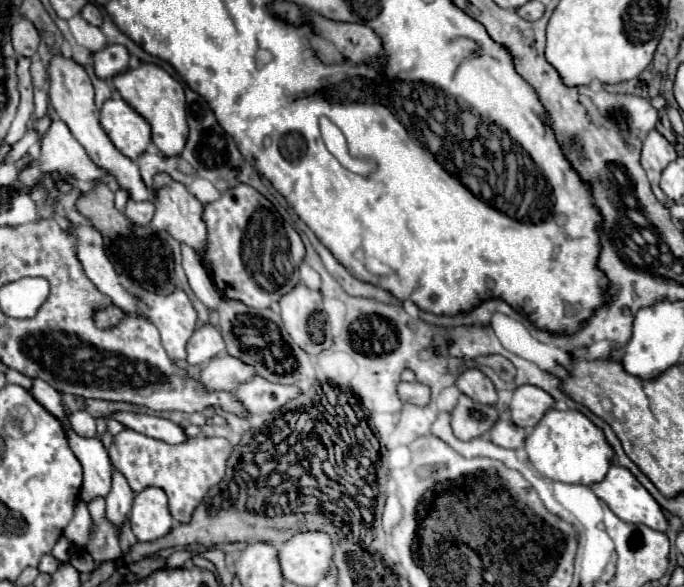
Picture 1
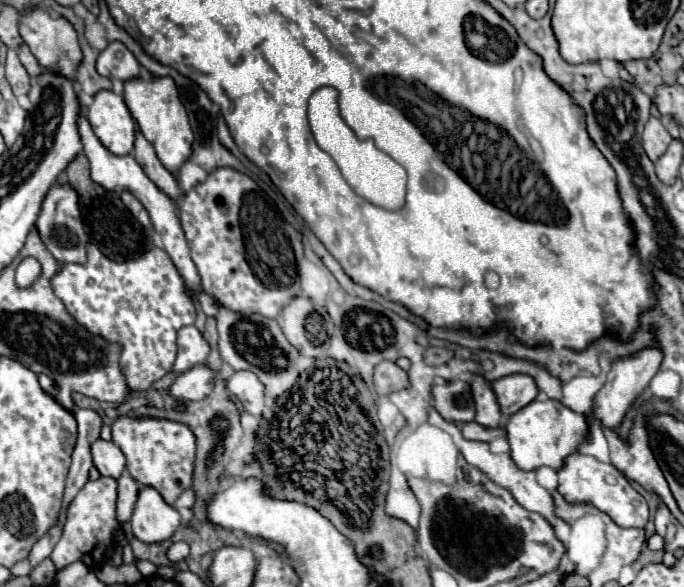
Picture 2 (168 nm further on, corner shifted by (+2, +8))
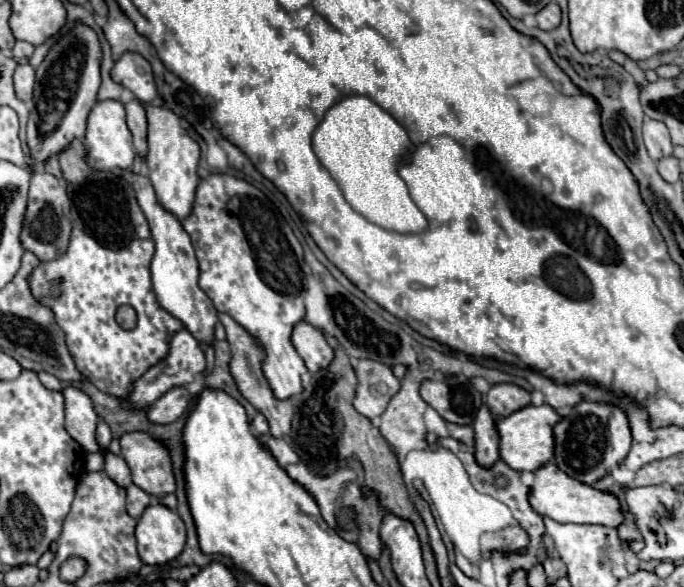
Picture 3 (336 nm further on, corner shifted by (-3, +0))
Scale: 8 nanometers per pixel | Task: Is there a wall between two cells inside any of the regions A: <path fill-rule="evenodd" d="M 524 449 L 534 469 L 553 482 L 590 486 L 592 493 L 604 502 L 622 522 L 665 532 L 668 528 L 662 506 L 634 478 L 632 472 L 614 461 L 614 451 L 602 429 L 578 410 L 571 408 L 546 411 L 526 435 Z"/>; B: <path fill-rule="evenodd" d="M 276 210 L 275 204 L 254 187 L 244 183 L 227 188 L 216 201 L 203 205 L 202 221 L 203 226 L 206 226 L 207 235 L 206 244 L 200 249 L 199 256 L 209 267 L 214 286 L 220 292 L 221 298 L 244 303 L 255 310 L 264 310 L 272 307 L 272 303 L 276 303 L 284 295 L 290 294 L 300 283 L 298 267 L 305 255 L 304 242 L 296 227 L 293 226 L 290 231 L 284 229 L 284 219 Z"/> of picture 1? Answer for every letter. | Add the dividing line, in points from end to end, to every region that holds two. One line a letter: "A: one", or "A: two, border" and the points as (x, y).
A: two, border (613, 460), (605, 475), (590, 485)
B: one

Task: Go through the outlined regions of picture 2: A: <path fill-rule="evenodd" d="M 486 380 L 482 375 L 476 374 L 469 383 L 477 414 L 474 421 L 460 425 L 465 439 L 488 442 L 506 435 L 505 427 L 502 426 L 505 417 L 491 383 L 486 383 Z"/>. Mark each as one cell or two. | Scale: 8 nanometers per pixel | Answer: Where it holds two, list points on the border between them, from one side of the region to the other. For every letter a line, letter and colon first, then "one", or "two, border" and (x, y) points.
A: two, border (474, 420), (486, 426), (501, 425)

